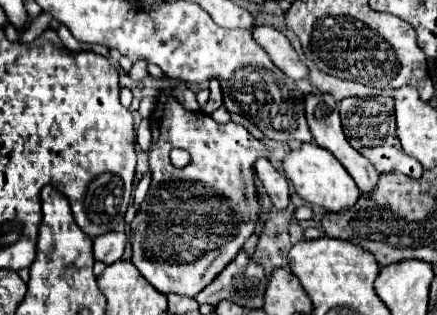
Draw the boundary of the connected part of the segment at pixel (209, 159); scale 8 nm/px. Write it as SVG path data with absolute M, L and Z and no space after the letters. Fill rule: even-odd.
M157 96L157 104L151 116L153 144L149 148L151 164L151 186L145 200L139 206L135 220L131 222L131 246L133 246L133 264L139 272L163 294L175 292L181 296L195 296L207 284L211 284L221 270L237 256L245 240L255 232L259 218L259 196L255 190L255 162L259 158L269 160L269 150L263 142L253 138L241 124L217 124L209 120L203 112L185 110L171 96ZM171 148L185 148L191 152L193 160L183 170L177 170L169 162Z

